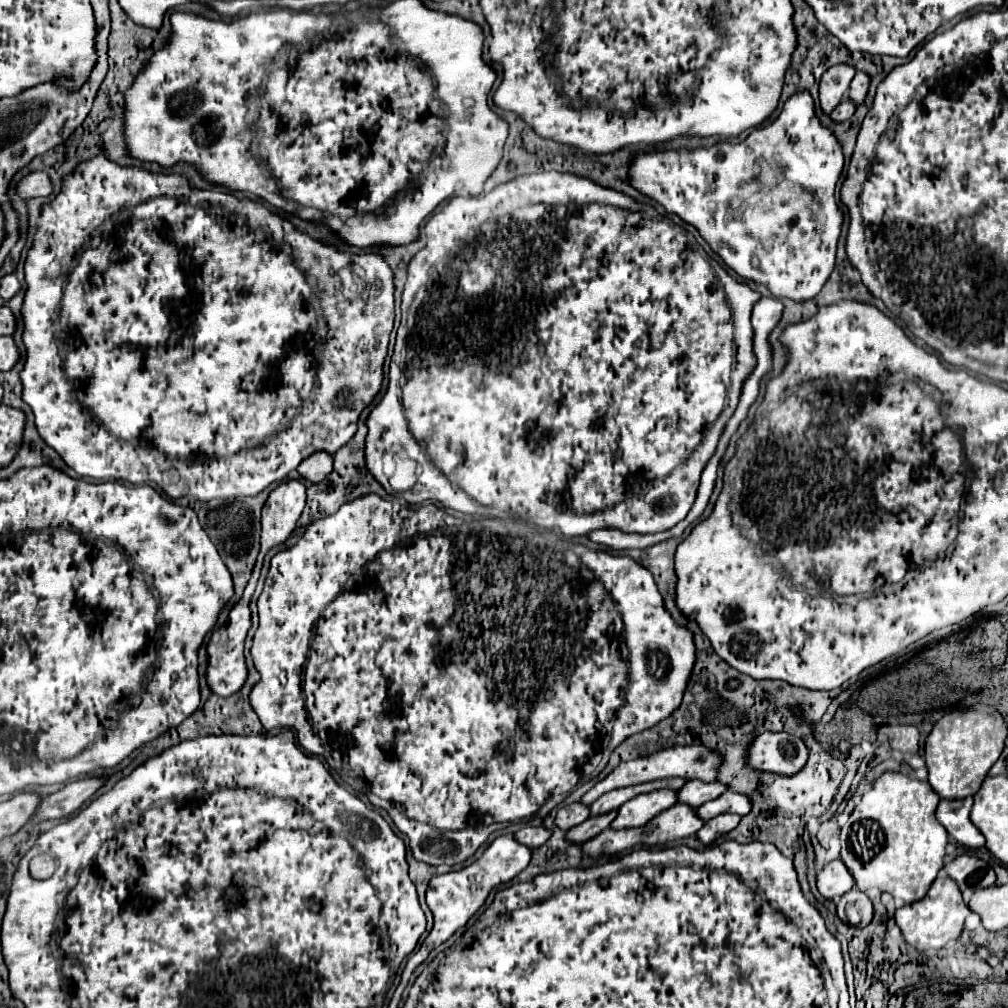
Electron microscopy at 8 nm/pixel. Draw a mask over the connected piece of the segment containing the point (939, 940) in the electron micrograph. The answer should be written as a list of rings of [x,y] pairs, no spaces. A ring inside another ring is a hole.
[[[940,874],[928,894],[912,904],[904,904],[902,908],[896,910],[896,924],[900,926],[904,940],[916,948],[916,950],[928,950],[928,948],[944,948],[948,938],[958,938],[962,934],[964,928],[964,920],[970,914],[968,906],[962,900],[962,894],[958,890],[958,886],[954,884],[954,880],[950,880],[948,876]]]

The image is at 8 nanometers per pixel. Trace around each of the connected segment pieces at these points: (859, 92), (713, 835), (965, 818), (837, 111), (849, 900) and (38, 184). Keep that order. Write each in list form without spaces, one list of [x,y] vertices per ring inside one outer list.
[[[856,72],[856,76],[852,78],[852,84],[850,84],[848,98],[854,104],[862,104],[866,98],[866,92],[868,92],[868,84],[870,84],[870,76],[864,72]]]
[[[720,814],[720,816],[708,820],[708,822],[700,828],[700,832],[696,832],[696,836],[698,836],[698,840],[700,840],[704,846],[708,846],[708,844],[712,844],[714,840],[718,840],[720,836],[728,834],[730,830],[734,830],[734,828],[738,826],[738,822],[740,822],[740,816],[738,816],[738,814]]]
[[[972,798],[940,800],[936,808],[936,818],[956,842],[968,848],[982,848],[984,836],[978,832],[978,828],[974,828],[970,820],[970,808],[972,808]]]
[[[842,100],[834,110],[832,110],[832,114],[830,114],[830,118],[834,120],[834,122],[846,122],[852,114],[854,114],[854,110],[856,110],[856,106],[850,102],[850,100]]]
[[[850,890],[846,892],[840,902],[836,904],[838,908],[838,916],[840,920],[848,922],[850,926],[856,926],[856,928],[864,928],[870,924],[872,920],[872,902],[870,898],[860,892],[860,890]]]
[[[30,172],[16,184],[16,192],[24,200],[36,198],[36,196],[50,196],[52,184],[44,172]]]

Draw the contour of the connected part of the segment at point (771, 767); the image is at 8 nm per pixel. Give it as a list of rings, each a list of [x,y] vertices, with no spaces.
[[[762,732],[748,744],[746,768],[782,776],[798,774],[808,760],[804,742],[788,732]]]

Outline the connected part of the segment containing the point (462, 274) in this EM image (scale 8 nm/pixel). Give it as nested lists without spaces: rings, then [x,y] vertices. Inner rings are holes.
[[[544,171],[542,174],[516,176],[514,180],[494,188],[494,192],[478,198],[454,196],[446,206],[442,206],[439,214],[431,217],[425,226],[425,234],[428,244],[409,262],[402,294],[401,326],[396,336],[396,348],[402,348],[402,370],[394,360],[390,362],[388,390],[366,418],[366,468],[374,474],[374,478],[388,488],[386,477],[392,476],[394,472],[394,458],[412,458],[416,462],[416,484],[412,490],[404,492],[404,498],[408,502],[418,504],[424,500],[434,500],[440,502],[444,508],[464,512],[465,520],[522,520],[526,524],[534,524],[534,528],[538,530],[551,532],[551,528],[558,528],[568,538],[588,536],[592,530],[598,528],[618,528],[622,532],[634,534],[656,534],[658,528],[670,530],[680,520],[684,520],[696,500],[700,474],[714,454],[726,422],[736,410],[742,384],[756,368],[756,356],[752,350],[754,330],[750,324],[750,314],[752,306],[760,298],[760,292],[752,290],[746,282],[736,280],[718,264],[716,268],[712,268],[706,250],[696,242],[696,238],[688,234],[682,226],[660,216],[652,204],[637,202],[616,190],[602,188],[600,184],[594,184],[586,177],[571,173]]]

